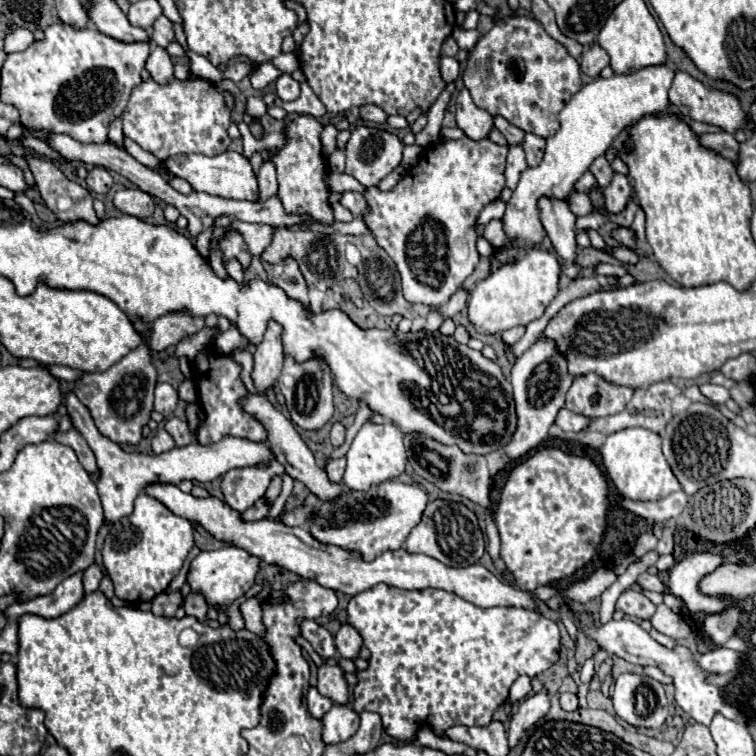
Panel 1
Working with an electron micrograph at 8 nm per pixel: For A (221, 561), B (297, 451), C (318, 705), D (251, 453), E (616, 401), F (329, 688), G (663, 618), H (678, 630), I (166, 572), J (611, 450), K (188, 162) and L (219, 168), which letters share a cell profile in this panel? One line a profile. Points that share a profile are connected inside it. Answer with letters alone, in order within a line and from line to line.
A
B
C
D
E
F
G H
I
J
K L

